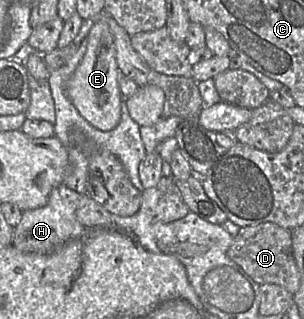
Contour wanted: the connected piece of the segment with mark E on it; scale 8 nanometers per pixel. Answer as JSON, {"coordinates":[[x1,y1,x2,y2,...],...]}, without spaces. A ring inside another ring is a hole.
{"coordinates":[[98,21,91,28,86,53,66,83,66,94,81,116,102,131,114,129,122,116,123,97,119,87,121,77,116,60,115,42,106,21]]}

